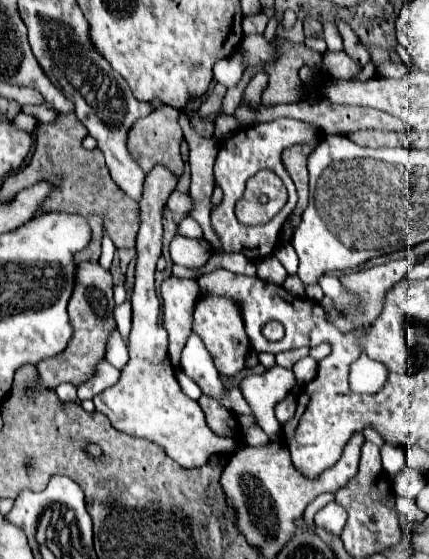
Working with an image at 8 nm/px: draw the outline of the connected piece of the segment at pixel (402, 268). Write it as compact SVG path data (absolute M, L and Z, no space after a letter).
M398 259L398 261L388 261L384 265L376 265L376 267L370 267L370 269L364 269L364 271L356 271L356 273L342 275L340 281L348 287L348 291L358 294L361 300L359 312L347 319L340 316L334 307L334 301L330 301L328 297L324 297L320 305L324 307L327 319L340 331L349 331L362 323L372 323L382 311L386 291L390 287L394 287L400 279L404 279L410 269L412 269L412 261L410 259Z

